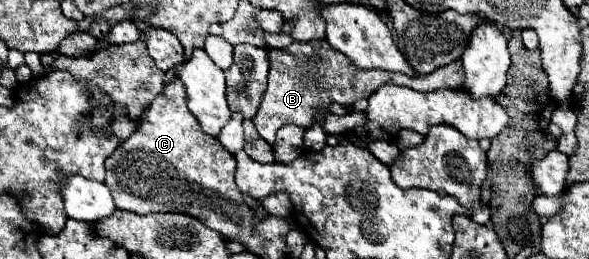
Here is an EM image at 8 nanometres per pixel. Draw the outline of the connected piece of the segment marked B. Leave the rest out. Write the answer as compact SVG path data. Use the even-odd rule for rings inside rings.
M325 38L309 40L309 42L293 42L289 48L263 46L263 50L269 56L269 86L263 94L263 102L257 114L253 116L253 124L261 134L261 138L267 140L267 144L271 146L275 146L275 136L281 126L297 124L307 130L315 124L317 112L323 116L321 126L327 134L341 134L355 126L361 126L361 122L365 122L363 114L353 112L347 116L335 116L331 114L329 106L333 102L341 106L351 106L357 100L369 98L383 84L393 82L397 86L407 86L419 92L433 92L439 88L457 90L463 86L463 78L465 78L461 62L443 66L441 70L435 70L433 74L427 74L427 76L405 76L405 74L393 74L385 70L361 70L345 54L335 50Z

